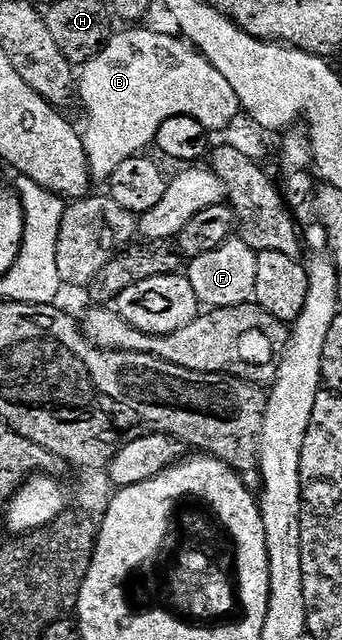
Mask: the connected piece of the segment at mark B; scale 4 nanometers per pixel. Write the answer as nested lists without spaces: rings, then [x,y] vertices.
[[[143,26],[128,27],[131,28],[128,32],[116,31],[106,46],[88,64],[82,65],[77,76],[77,100],[83,103],[88,116],[88,120],[81,124],[81,135],[83,151],[87,153],[87,171],[92,181],[110,181],[113,170],[117,170],[125,158],[140,155],[147,147],[150,149],[165,118],[197,118],[208,133],[216,134],[225,131],[241,116],[233,86],[229,86],[229,81],[197,49],[178,35],[166,36],[163,32],[150,32],[139,27]]]

